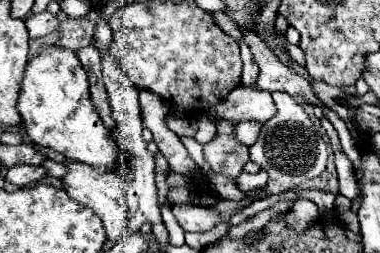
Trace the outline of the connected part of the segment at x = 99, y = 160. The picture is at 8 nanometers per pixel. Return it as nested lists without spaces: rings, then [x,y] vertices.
[[[45,47],[27,63],[25,77],[21,81],[21,95],[17,101],[19,115],[27,129],[27,135],[41,147],[63,153],[67,159],[101,167],[105,171],[119,171],[123,181],[129,175],[127,155],[121,145],[109,135],[109,129],[101,123],[97,109],[91,103],[87,89],[87,73],[83,71],[77,55],[63,47]]]

